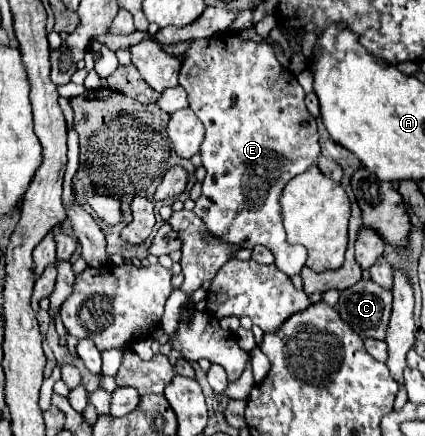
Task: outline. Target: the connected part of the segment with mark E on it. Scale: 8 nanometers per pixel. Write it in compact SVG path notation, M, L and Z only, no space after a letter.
M232 30L204 40L192 40L184 56L180 86L188 94L190 108L206 126L206 138L200 146L206 178L202 184L202 196L196 200L194 214L206 224L210 236L242 248L262 244L274 254L274 264L282 272L290 276L298 274L306 262L306 248L286 242L278 214L278 194L294 176L306 172L310 164L316 164L316 158L320 156L316 120L304 104L302 86L296 82L294 74L276 60L270 44L256 44L250 40L242 42Z

